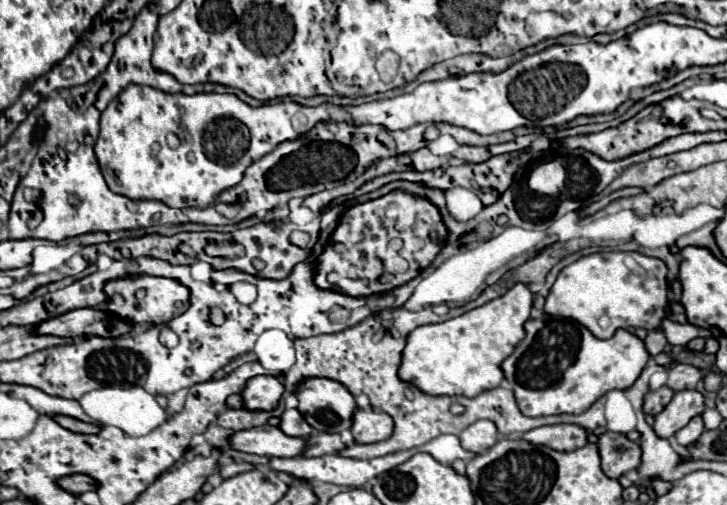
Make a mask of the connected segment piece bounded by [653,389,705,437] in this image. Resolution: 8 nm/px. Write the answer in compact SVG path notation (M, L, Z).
M693 389L693 391L679 391L673 395L671 403L655 417L655 433L659 437L671 437L679 429L683 429L693 415L701 415L705 411L705 397Z

